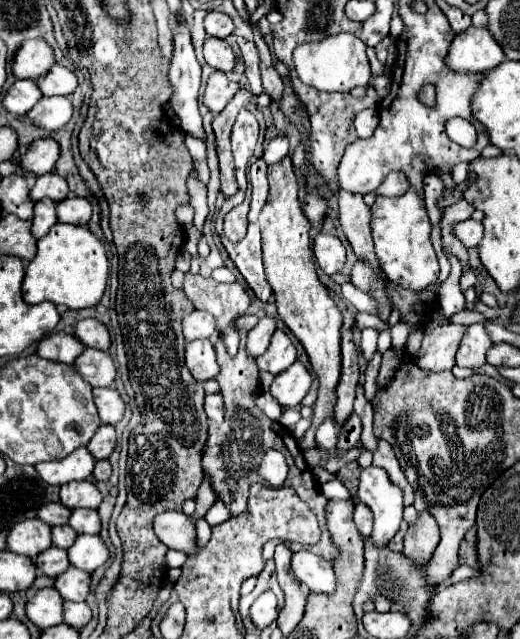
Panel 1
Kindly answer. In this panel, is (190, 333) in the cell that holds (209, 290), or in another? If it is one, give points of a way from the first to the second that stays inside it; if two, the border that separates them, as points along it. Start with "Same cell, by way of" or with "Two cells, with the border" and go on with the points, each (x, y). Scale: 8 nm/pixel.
Two cells, with the border (195, 310), (207, 311), (209, 314), (213, 315), (213, 320), (216, 320), (218, 335)

